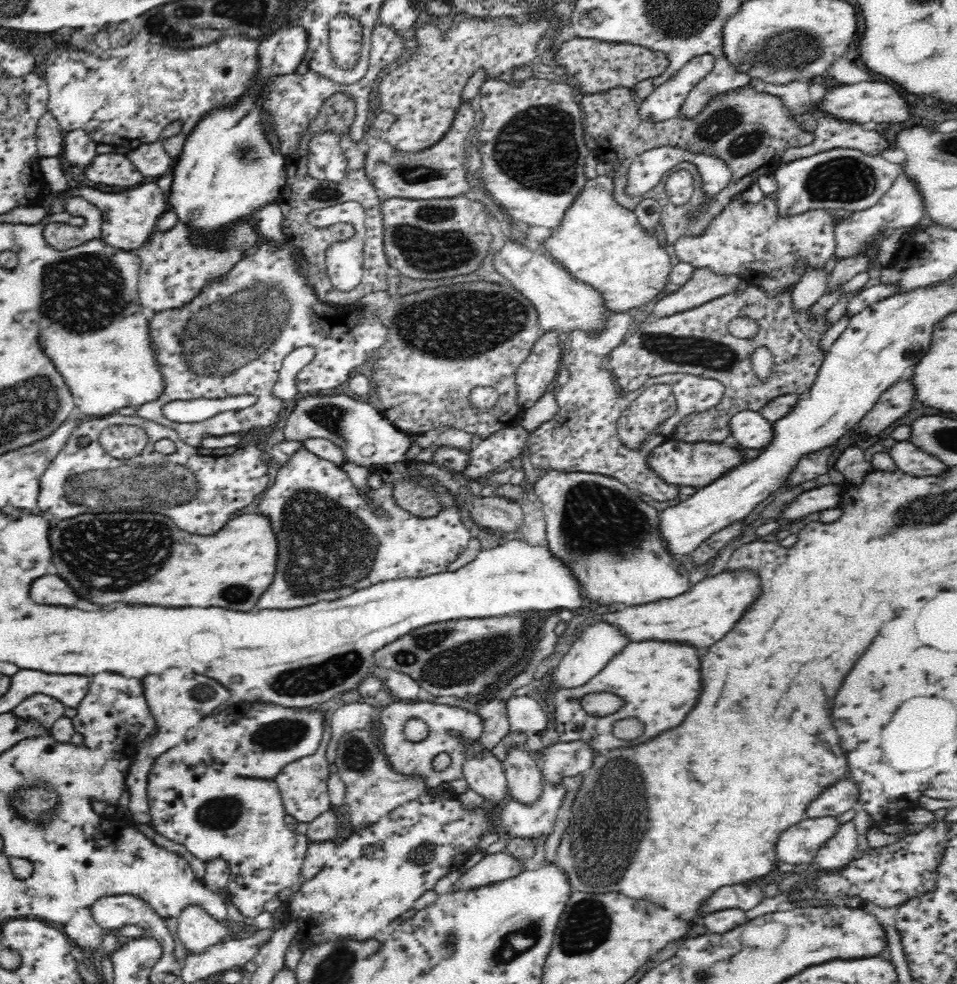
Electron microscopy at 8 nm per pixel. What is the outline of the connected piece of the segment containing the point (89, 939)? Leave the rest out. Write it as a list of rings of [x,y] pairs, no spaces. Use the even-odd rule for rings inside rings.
[[[92,907],[81,908],[73,914],[72,918],[62,926],[62,930],[81,950],[101,948],[104,936],[111,933],[109,929],[102,928],[96,922],[92,915]]]

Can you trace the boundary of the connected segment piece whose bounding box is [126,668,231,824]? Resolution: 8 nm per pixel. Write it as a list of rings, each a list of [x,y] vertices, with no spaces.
[[[176,668],[162,672],[160,676],[145,676],[142,678],[144,683],[144,695],[148,699],[148,707],[156,719],[158,732],[142,740],[136,748],[136,752],[131,762],[126,776],[126,788],[130,793],[130,812],[138,816],[138,822],[152,822],[150,813],[150,803],[148,802],[148,776],[154,766],[158,756],[164,752],[178,747],[186,738],[187,732],[202,719],[212,714],[215,708],[230,700],[230,689],[220,681],[204,674],[190,674],[186,676],[184,672],[178,672]]]

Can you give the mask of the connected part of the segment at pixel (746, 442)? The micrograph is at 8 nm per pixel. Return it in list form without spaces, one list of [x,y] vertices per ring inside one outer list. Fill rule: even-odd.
[[[760,411],[738,412],[727,428],[732,429],[729,440],[744,448],[762,449],[776,440],[774,421]]]

